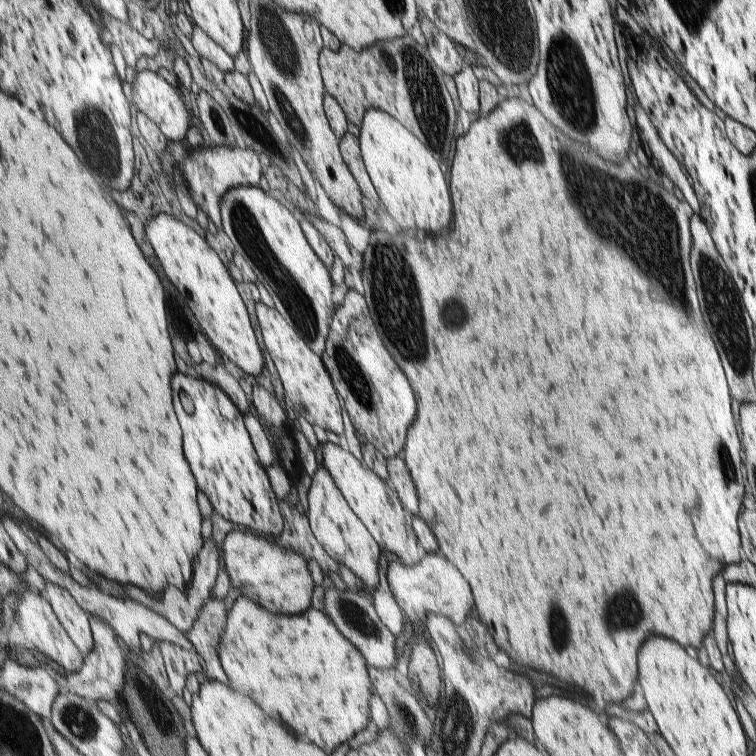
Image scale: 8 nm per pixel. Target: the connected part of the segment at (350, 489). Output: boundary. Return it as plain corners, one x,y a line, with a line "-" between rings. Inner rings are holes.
329,441
322,444
322,460
322,466
330,472
332,478
335,479
336,486
339,486
339,489
343,491
348,506
364,523
364,526
367,526
367,529
371,531
381,550
396,554
406,565
418,564
424,558
425,552
418,544
418,538
416,538
409,521
410,517
402,508
400,498
391,485
390,479
385,481
385,478
378,477
354,454

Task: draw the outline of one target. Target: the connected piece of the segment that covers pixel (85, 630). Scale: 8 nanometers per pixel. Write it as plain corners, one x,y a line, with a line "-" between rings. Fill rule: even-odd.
55,582
47,583
46,596
80,650
86,656
92,654
95,649
95,634
90,613
82,608
70,590

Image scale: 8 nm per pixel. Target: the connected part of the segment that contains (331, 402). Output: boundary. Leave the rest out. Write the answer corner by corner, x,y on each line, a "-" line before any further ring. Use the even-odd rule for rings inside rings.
258,302
256,314
258,314
259,327
264,337
264,346
268,347
268,354
277,368
286,398
294,404
294,413
306,418
311,425
321,426
324,430
331,431
338,436
342,433
344,435
339,394
332,384
321,356
308,348
308,344
296,334
296,330
274,308

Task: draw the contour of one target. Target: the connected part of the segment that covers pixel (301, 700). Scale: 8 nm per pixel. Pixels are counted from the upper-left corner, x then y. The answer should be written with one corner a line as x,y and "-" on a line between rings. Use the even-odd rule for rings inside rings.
238,597
230,611
227,612
227,623
219,639
218,656
228,677
232,690
242,694
252,694
259,706
268,710
268,716
286,720
286,726
312,738
316,746
332,754
332,750
360,732
368,720
370,710
368,702
372,698
372,682
366,674
366,660
352,646
344,634
334,626
334,622
320,610
308,608
296,616
284,616
269,611
251,598

